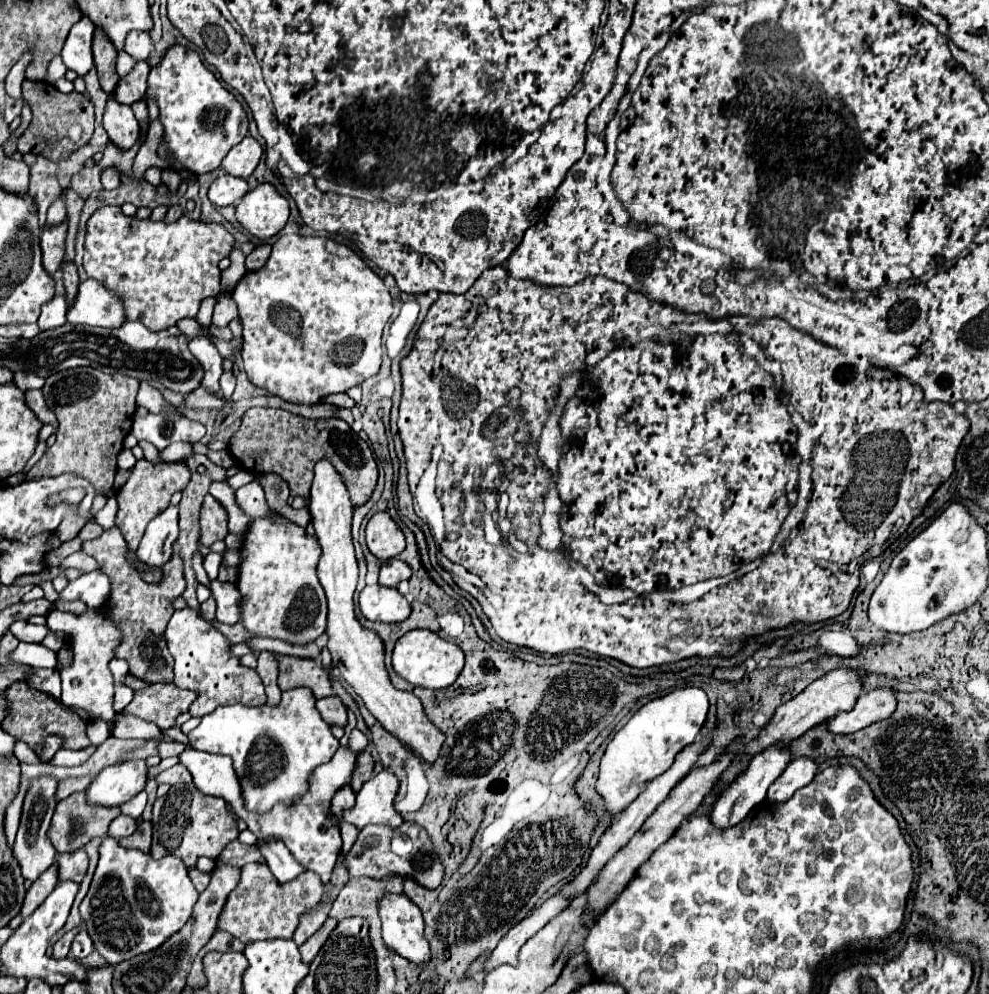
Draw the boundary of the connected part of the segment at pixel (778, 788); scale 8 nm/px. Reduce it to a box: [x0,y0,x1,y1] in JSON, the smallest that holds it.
[766,757,818,803]

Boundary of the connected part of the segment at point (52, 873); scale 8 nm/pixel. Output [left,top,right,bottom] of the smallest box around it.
[20,863,58,917]

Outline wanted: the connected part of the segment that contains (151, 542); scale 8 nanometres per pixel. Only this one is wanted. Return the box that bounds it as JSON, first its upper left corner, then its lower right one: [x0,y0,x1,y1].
[138,507,178,567]

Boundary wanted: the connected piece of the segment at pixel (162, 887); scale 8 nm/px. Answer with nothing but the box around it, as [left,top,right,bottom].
[80,837,198,965]

